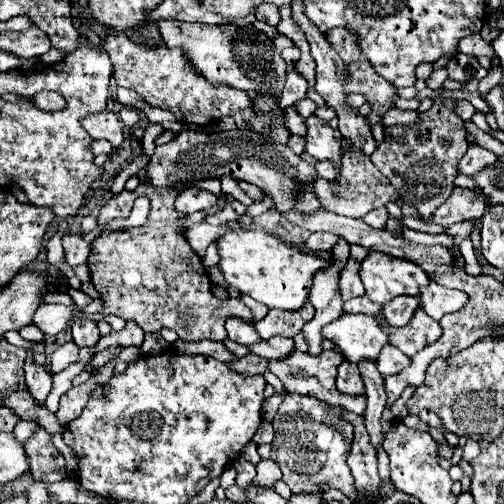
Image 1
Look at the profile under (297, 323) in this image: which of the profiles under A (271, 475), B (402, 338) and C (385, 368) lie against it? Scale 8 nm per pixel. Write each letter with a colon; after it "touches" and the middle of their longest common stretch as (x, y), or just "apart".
A: apart
B: apart
C: apart

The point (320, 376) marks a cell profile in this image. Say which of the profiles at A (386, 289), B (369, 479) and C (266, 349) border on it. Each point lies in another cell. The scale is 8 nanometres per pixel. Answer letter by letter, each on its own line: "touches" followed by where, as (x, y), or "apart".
A: apart
B: touches (354, 412)
C: touches (281, 358)

